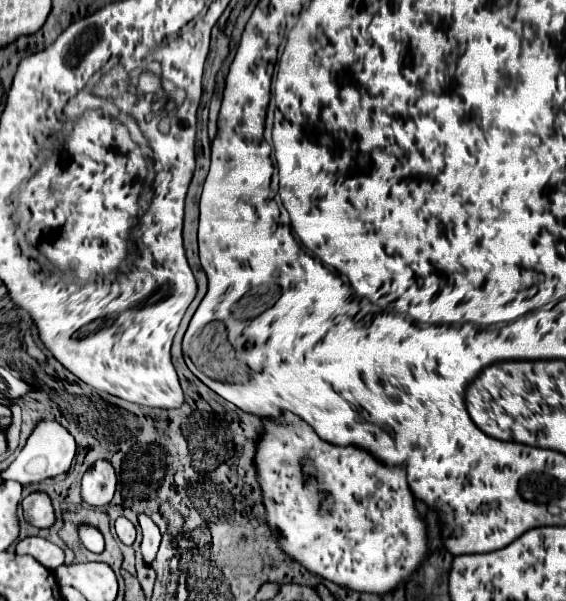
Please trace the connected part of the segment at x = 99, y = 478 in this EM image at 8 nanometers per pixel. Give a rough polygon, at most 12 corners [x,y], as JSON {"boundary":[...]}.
{"boundary":[[99,459],[83,475],[83,499],[107,505],[117,487],[117,473]]}

